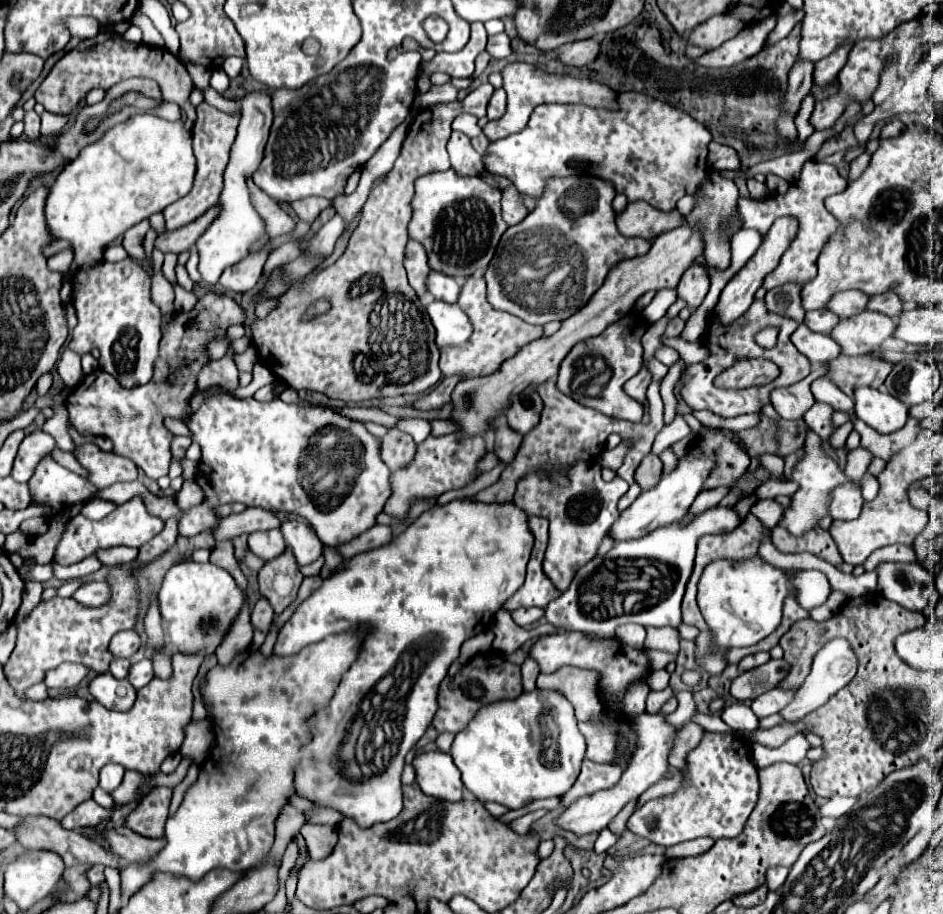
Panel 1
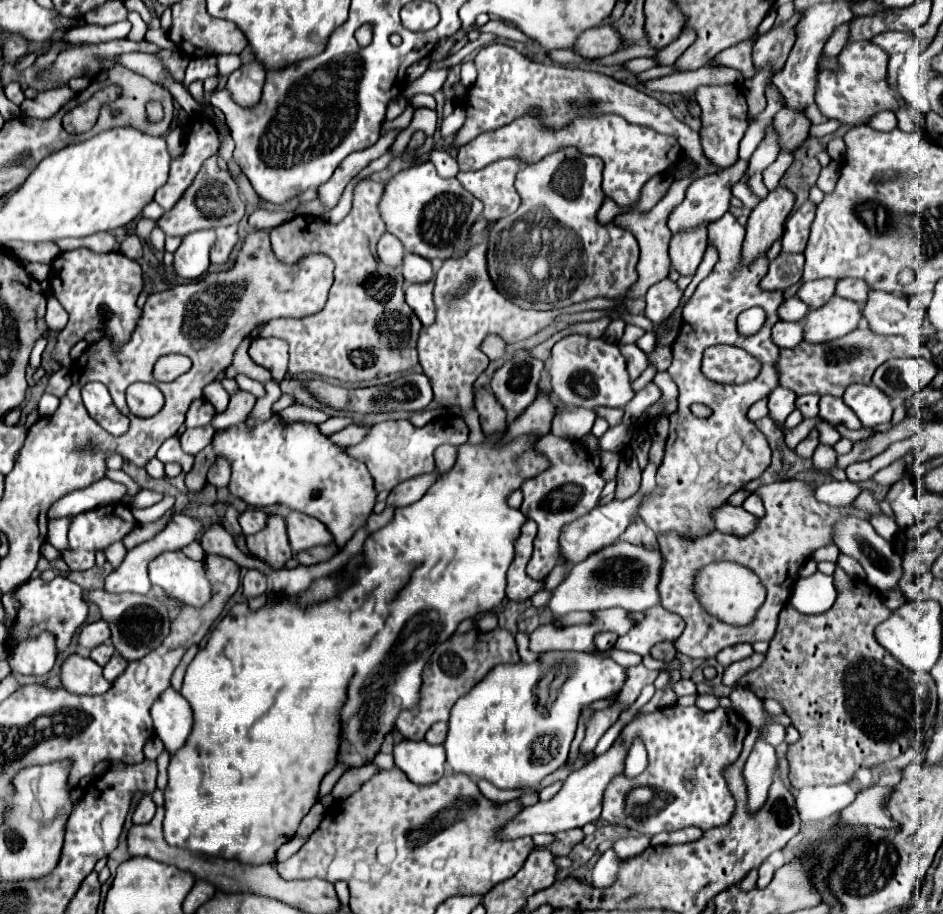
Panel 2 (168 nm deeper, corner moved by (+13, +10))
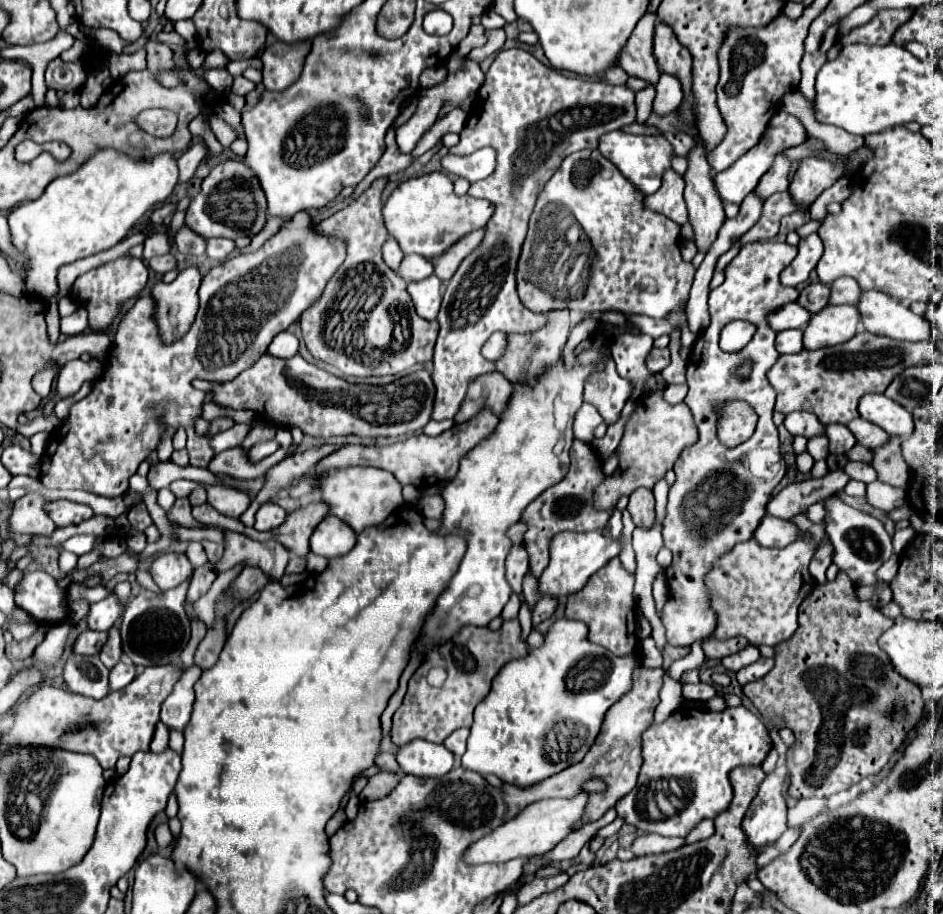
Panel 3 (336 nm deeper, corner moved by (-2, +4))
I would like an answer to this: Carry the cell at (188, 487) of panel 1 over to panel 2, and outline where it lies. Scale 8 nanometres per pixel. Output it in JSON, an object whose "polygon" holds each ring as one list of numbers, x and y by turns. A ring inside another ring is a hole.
{"polygon":[[108,478,98,480,96,484,70,492,64,498,60,498,52,508,48,510,50,518,64,518,64,516,76,516,80,512,88,512,106,504,116,504,128,494,128,488,124,484,112,482]]}

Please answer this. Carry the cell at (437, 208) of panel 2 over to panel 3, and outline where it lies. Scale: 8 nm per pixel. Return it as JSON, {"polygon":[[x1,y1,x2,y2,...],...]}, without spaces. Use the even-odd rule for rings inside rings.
{"polygon":[[431,172,425,176,409,178,401,182,383,206,383,222,387,232,399,242,405,254,419,254,431,260,443,254,451,244,455,244,465,234,483,228,491,218,493,204,479,198,457,196,453,192,453,182,443,172]]}

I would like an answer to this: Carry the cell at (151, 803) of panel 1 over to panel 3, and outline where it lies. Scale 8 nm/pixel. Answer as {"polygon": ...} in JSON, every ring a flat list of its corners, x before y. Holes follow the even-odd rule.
{"polygon":[[159,824,157,830,155,830,155,838,157,838,159,848,161,848,161,850,167,850,167,846,169,846,171,840,173,840,173,836,171,836,171,832,169,832,169,826,167,826,167,824]]}

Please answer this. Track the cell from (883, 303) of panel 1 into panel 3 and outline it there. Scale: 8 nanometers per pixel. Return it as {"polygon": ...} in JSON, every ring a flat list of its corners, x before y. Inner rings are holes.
{"polygon":[[837,278,835,282,831,282,829,304,857,304,859,294,861,288,853,278]]}

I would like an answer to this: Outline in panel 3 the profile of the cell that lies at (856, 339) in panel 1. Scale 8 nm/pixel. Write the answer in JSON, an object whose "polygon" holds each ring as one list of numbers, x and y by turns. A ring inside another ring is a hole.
{"polygon":[[853,304,825,306,819,314,813,314,811,322,803,330,803,348,819,350,847,342,857,332,859,312]]}

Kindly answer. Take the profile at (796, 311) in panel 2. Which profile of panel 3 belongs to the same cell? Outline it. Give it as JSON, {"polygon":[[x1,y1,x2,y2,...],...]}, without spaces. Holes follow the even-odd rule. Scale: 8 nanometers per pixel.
{"polygon":[[797,302,793,304,787,304,787,306,781,306,779,310,767,314,767,324,775,330,775,332,781,332,781,330,789,330,789,328,799,328,803,330,809,322,811,314,799,306]]}

